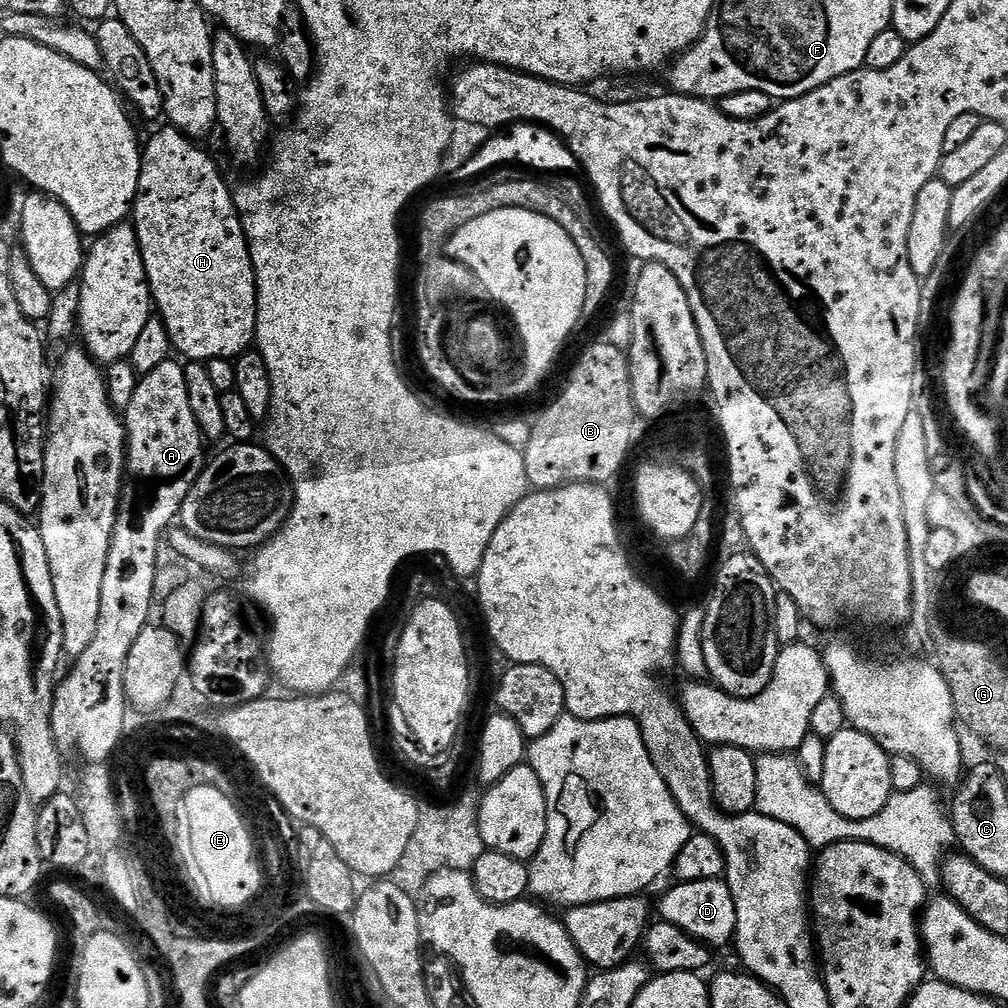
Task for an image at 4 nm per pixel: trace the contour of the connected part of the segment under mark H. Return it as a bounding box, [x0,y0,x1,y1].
[130,126,256,362]

